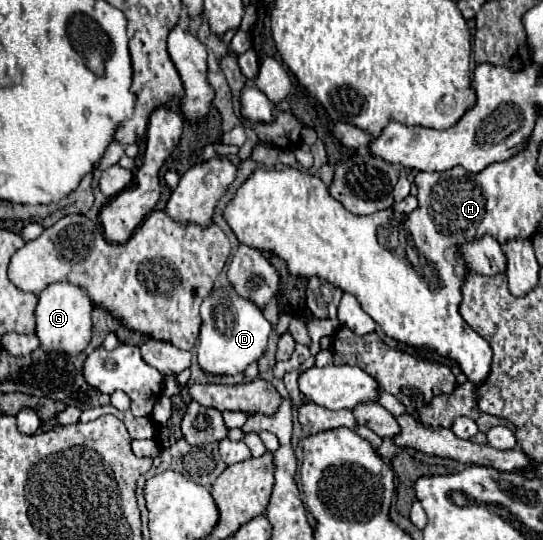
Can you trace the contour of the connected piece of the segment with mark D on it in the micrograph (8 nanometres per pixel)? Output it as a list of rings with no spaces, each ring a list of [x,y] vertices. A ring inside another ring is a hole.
[[[232,286],[214,288],[200,306],[202,326],[198,338],[198,362],[202,370],[210,374],[238,374],[244,368],[258,360],[268,342],[272,330],[270,322],[262,316],[262,310],[248,298],[240,298]]]

